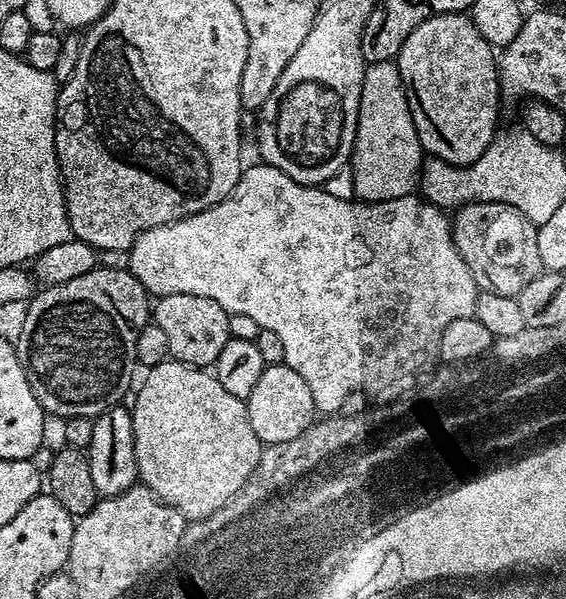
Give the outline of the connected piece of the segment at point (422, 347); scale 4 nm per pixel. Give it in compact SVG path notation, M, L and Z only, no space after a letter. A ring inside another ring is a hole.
M257 162L254 168L246 167L231 194L218 204L212 204L207 210L185 216L170 224L155 226L139 234L139 238L127 253L127 259L129 273L139 278L146 292L154 297L160 298L167 294L199 294L203 298L219 302L219 306L223 306L227 313L249 315L254 322L259 322L261 330L272 330L279 337L279 342L283 342L285 367L295 370L295 374L301 375L303 382L307 382L311 398L315 398L315 406L321 414L334 414L341 405L341 399L347 398L348 392L353 392L356 388L377 392L381 400L399 398L404 388L409 388L409 384L413 384L413 376L419 375L421 367L429 368L433 364L432 360L438 359L443 330L451 326L455 318L467 318L477 311L479 285L455 246L450 217L437 205L430 204L417 194L374 204L356 198L335 198L327 194L324 187L295 182L287 178L283 170L264 162Z

